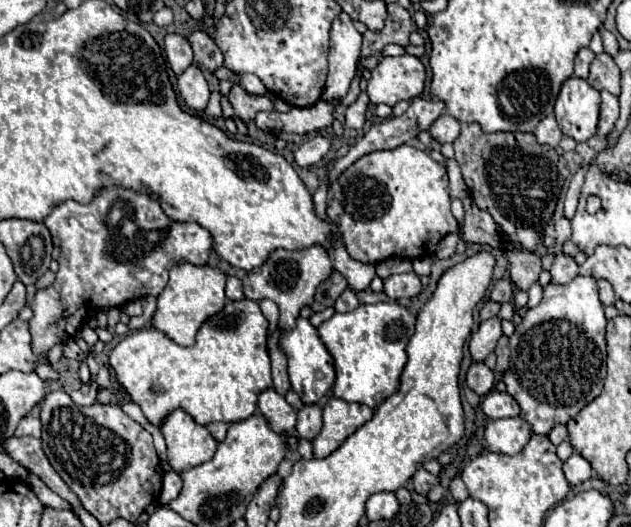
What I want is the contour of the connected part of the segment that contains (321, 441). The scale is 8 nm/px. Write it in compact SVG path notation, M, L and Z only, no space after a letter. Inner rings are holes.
M331 397L323 407L323 429L313 439L315 457L331 455L349 435L373 417L373 409L361 403L347 403L339 397Z

